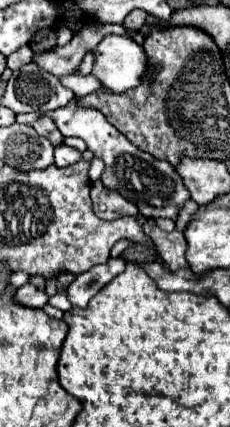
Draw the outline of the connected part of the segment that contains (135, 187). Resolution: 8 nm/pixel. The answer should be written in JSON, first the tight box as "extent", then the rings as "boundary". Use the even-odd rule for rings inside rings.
{"extent":[16,98,190,220],"boundary":[[[72,98],[64,108],[56,108],[50,112],[31,112],[27,114],[17,114],[16,121],[21,124],[32,126],[32,124],[45,116],[52,118],[60,130],[62,136],[78,136],[88,144],[88,150],[94,152],[94,156],[102,158],[106,164],[106,170],[102,174],[104,186],[118,190],[124,198],[128,198],[132,204],[138,206],[140,214],[148,218],[172,218],[176,220],[178,210],[186,200],[190,200],[188,190],[180,182],[180,176],[176,174],[174,166],[170,166],[164,160],[156,160],[152,154],[140,150],[134,146],[122,132],[118,132],[106,116],[90,106],[80,106],[78,98]]]}

